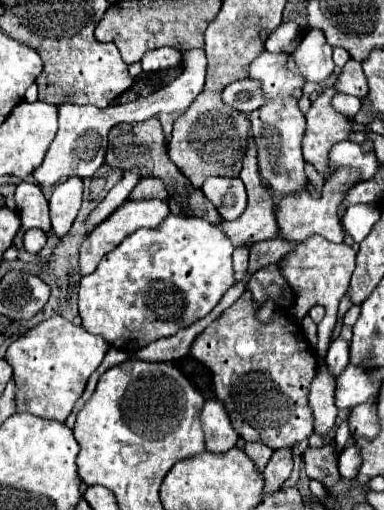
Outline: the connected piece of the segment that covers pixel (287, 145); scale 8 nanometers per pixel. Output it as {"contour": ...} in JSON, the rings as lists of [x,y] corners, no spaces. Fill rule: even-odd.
{"contour":[[[264,51],[256,61],[252,61],[248,69],[248,77],[258,79],[262,83],[262,91],[268,97],[268,103],[252,111],[248,115],[252,123],[252,137],[256,141],[258,149],[258,169],[260,179],[268,187],[274,187],[280,195],[298,195],[302,191],[308,191],[308,179],[304,173],[304,157],[302,157],[302,137],[306,129],[304,113],[298,109],[298,101],[292,97],[294,89],[302,89],[304,77],[300,75],[300,69],[296,67],[292,55],[274,55]]]}

